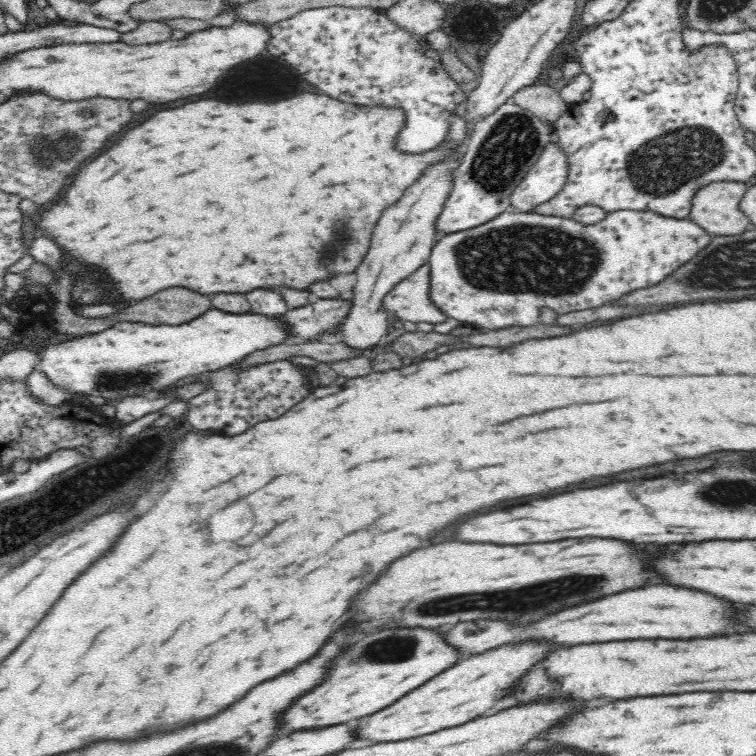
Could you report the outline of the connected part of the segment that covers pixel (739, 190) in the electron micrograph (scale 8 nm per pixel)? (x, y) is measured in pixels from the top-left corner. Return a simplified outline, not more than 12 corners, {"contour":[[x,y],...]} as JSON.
{"contour":[[744,182],[708,184],[688,219],[712,237],[742,234]]}

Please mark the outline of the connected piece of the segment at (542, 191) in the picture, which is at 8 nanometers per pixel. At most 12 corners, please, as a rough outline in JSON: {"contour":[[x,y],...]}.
{"contour":[[550,142],[509,196],[519,213],[552,200],[566,155]]}

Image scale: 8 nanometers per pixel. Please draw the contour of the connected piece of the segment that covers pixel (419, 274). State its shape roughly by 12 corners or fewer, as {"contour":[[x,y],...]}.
{"contour":[[430,268],[396,284],[381,307],[401,321],[446,320],[429,299]]}

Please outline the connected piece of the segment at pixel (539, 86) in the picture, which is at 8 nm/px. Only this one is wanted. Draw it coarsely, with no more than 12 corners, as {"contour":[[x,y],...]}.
{"contour":[[542,80],[518,90],[510,102],[555,123],[569,107]]}

